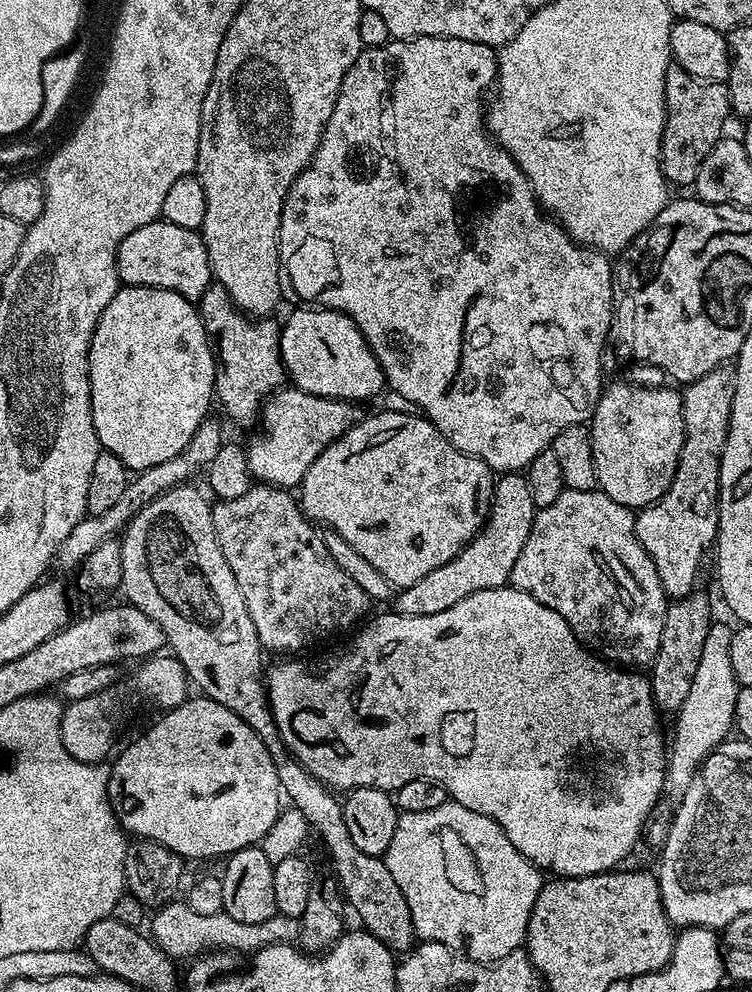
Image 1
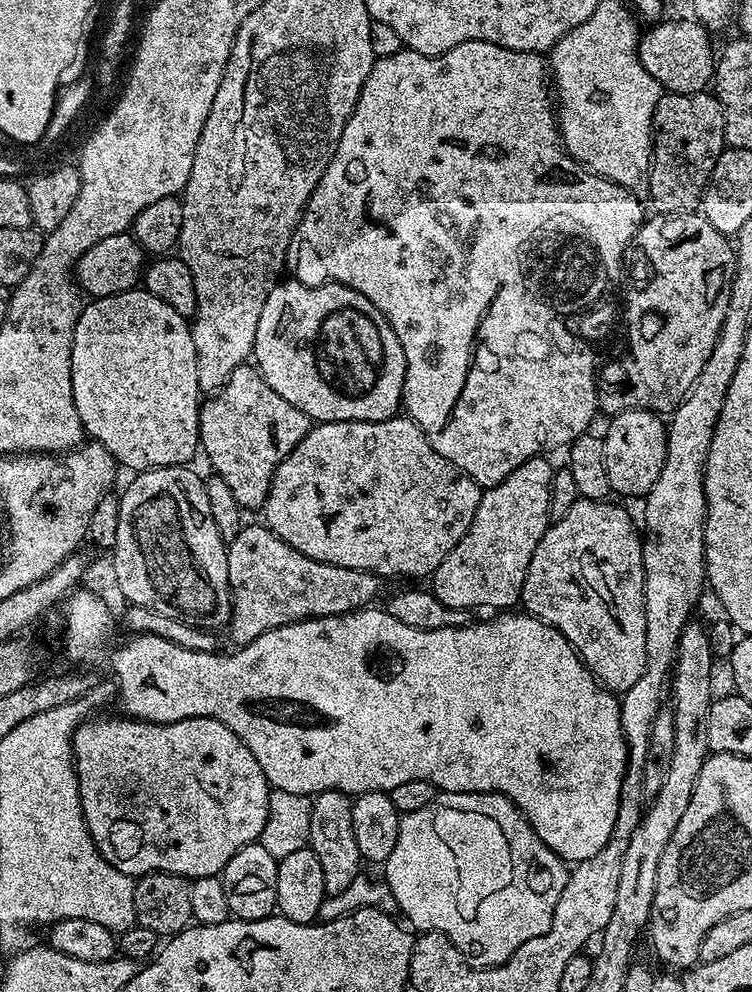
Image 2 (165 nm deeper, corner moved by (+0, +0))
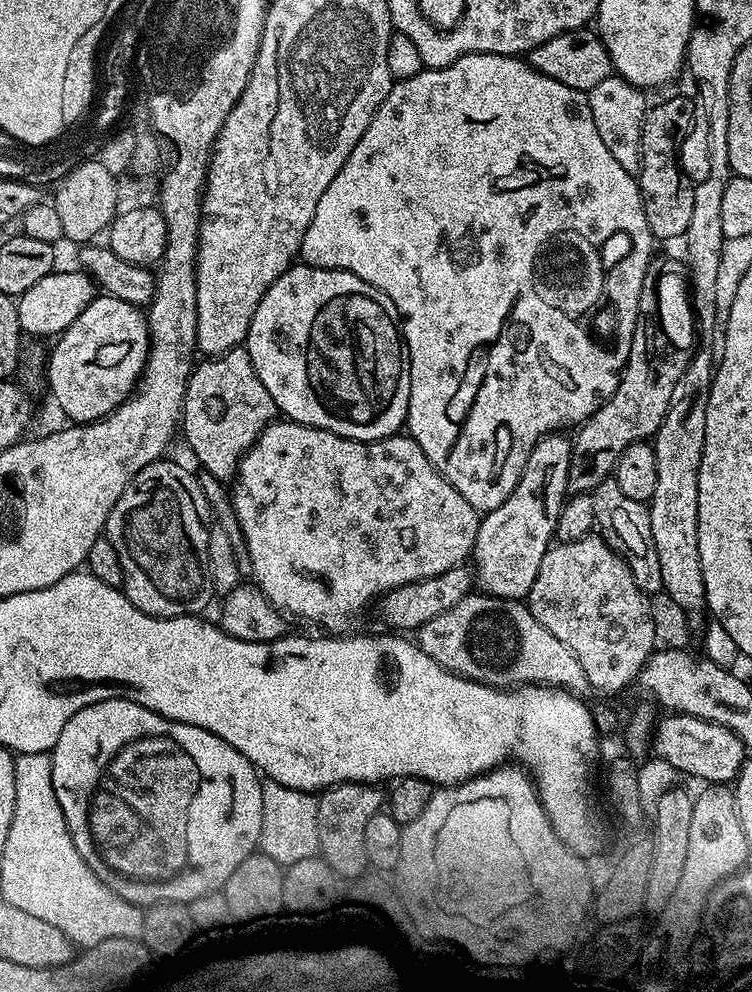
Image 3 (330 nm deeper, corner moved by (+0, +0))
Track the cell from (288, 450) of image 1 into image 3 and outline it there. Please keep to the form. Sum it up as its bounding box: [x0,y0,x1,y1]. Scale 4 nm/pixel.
[182,347,278,482]

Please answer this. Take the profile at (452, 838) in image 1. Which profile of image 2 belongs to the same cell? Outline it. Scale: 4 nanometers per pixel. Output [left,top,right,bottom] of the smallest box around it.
[382,792,569,968]

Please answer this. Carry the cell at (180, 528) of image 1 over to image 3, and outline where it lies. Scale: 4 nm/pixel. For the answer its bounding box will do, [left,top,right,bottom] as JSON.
[103,458,210,616]

